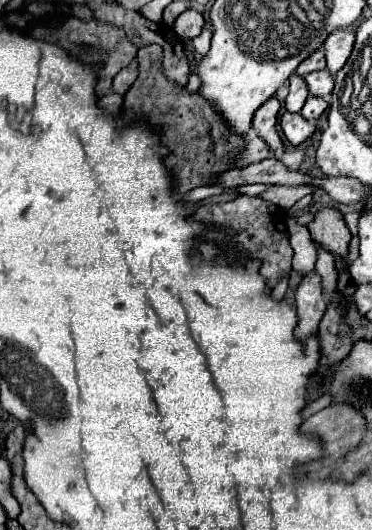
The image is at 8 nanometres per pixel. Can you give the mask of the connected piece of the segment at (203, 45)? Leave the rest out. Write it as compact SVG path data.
M204 27L202 33L192 39L192 45L200 55L206 55L210 49L210 39L212 39L212 27Z

